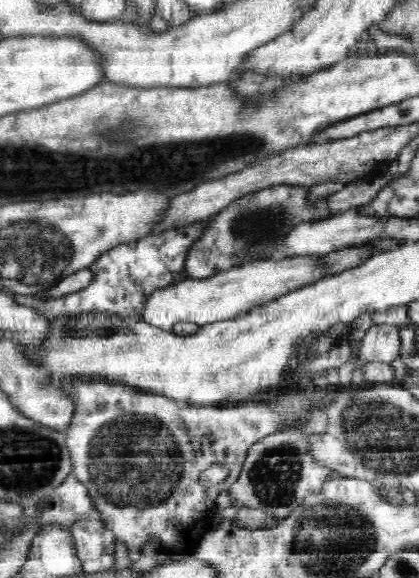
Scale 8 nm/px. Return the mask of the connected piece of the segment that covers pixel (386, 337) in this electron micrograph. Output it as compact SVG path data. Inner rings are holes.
M389 324L372 325L363 337L358 351L363 362L378 361L390 364L401 353L401 337Z

